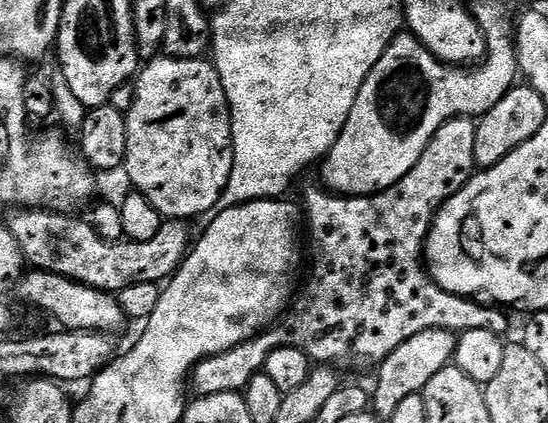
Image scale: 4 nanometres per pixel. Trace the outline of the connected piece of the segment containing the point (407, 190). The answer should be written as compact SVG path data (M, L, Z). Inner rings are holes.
M468 115L451 117L437 125L435 135L421 151L414 167L389 189L363 195L341 195L324 187L306 190L302 217L303 220L304 217L308 220L306 253L307 256L308 253L312 256L312 262L309 265L307 262L308 278L305 279L304 286L302 281L298 292L291 298L290 308L279 322L281 325L273 333L261 332L251 341L243 341L225 353L215 353L212 357L197 362L190 374L191 388L193 385L197 389L195 392L200 395L242 391L247 387L252 374L265 368L268 353L279 346L303 350L305 356L316 363L348 361L351 357L356 361L379 363L385 361L410 335L426 329L489 329L503 334L508 321L500 314L503 312L499 308L483 309L479 300L459 297L446 291L429 275L423 258L424 241L437 209L464 186L477 168L474 159L475 134L476 121Z

